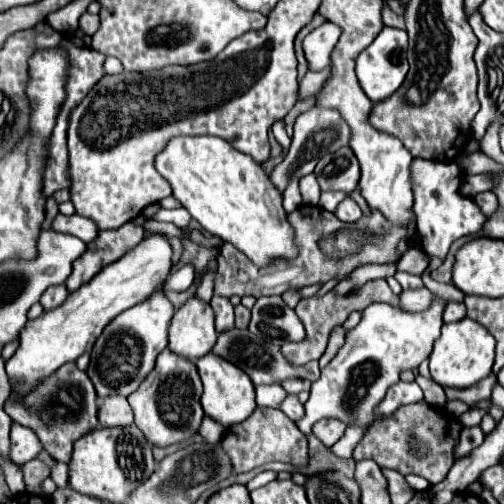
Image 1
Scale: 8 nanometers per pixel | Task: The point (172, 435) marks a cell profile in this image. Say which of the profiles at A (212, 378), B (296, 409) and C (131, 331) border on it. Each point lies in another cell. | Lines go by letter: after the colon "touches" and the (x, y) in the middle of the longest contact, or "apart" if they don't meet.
A: touches (202, 389)
B: apart
C: touches (148, 373)

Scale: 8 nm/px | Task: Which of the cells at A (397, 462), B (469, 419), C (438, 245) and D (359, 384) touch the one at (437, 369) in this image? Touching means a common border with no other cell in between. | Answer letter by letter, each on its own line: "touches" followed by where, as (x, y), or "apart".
A: apart
B: apart
C: apart
D: touches (435, 340)

